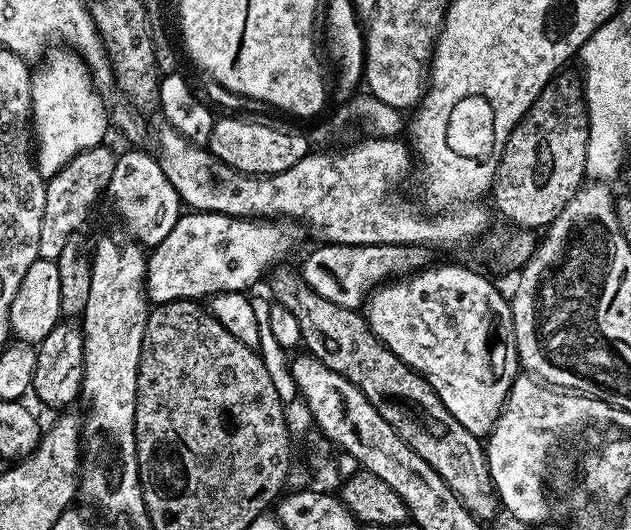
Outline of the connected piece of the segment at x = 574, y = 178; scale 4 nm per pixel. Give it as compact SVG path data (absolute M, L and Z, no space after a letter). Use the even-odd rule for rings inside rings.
M557 76L548 82L538 99L528 108L528 114L519 121L508 144L500 152L496 163L496 180L493 181L490 197L496 200L500 213L517 221L520 225L547 227L552 224L557 213L561 213L564 204L574 196L585 182L588 168L588 107L581 86L568 77Z

